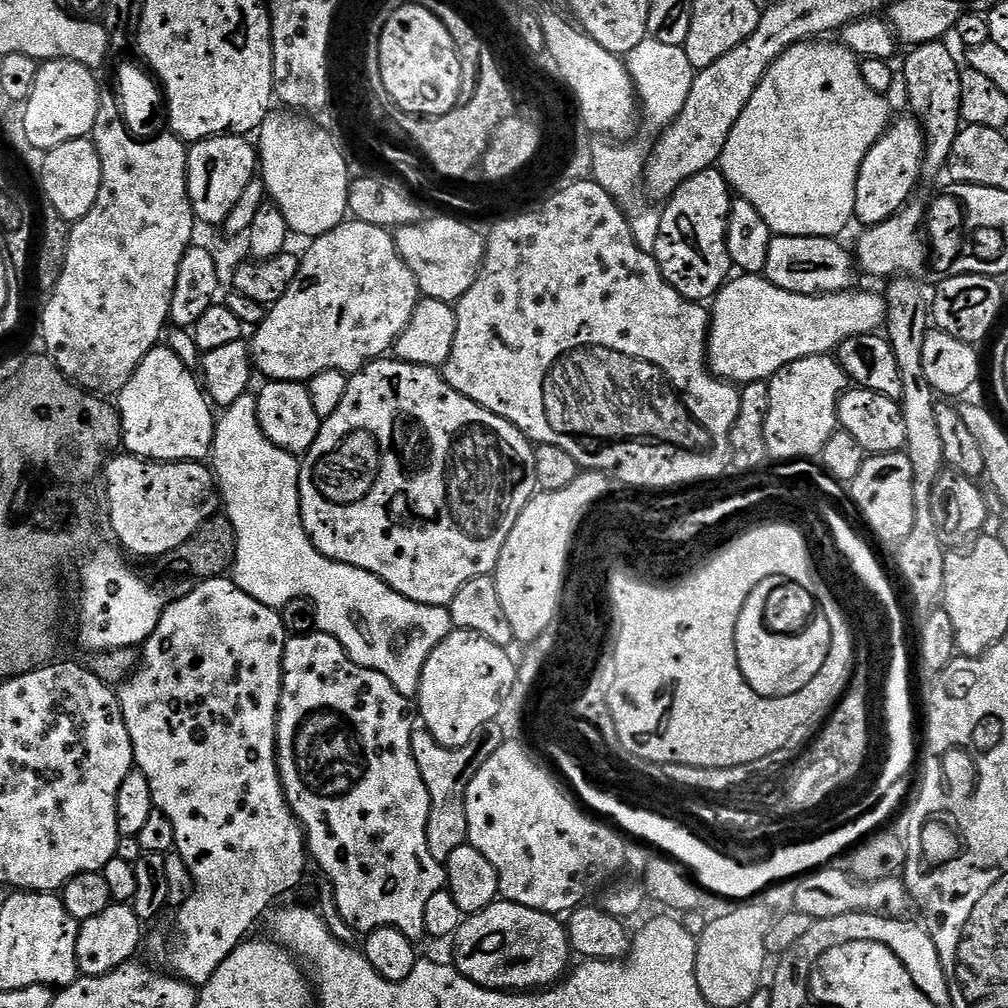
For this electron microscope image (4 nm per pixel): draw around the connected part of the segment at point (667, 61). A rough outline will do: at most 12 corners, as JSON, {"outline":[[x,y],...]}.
{"outline":[[646,38],[624,61],[643,123],[664,131],[696,73],[684,47]]}

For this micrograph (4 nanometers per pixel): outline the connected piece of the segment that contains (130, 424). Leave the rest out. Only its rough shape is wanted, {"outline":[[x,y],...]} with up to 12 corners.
{"outline":[[157,346],[118,394],[125,453],[204,462],[217,417]]}

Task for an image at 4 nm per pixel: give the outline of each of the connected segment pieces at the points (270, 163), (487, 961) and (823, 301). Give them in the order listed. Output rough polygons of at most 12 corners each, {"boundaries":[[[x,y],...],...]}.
{"boundaries":[[[295,110],[258,129],[258,172],[289,233],[349,215],[349,157]],[[503,898],[456,932],[456,971],[547,990],[574,960],[563,919]],[[737,275],[710,304],[708,367],[771,380],[885,327],[876,292],[794,294]]]}

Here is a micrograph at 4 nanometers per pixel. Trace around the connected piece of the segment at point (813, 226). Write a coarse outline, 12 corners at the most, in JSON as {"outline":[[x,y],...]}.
{"outline":[[843,43],[790,46],[718,161],[778,236],[839,237],[890,127]]}

